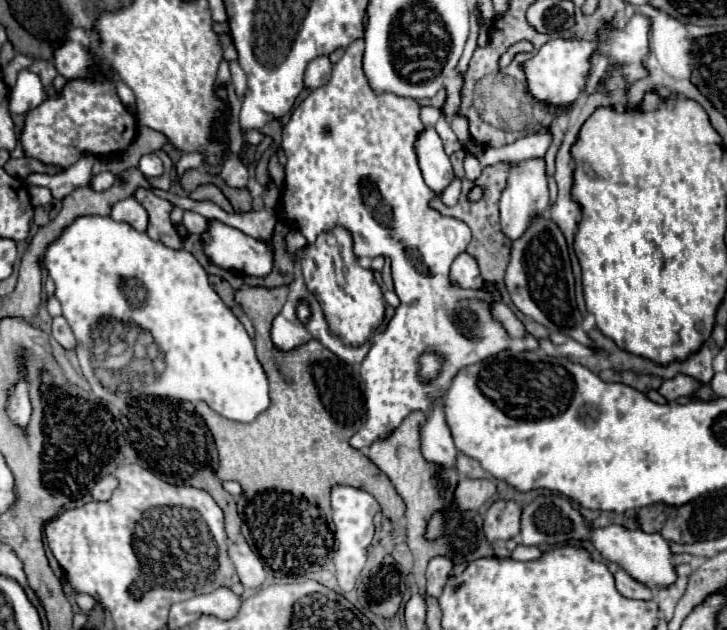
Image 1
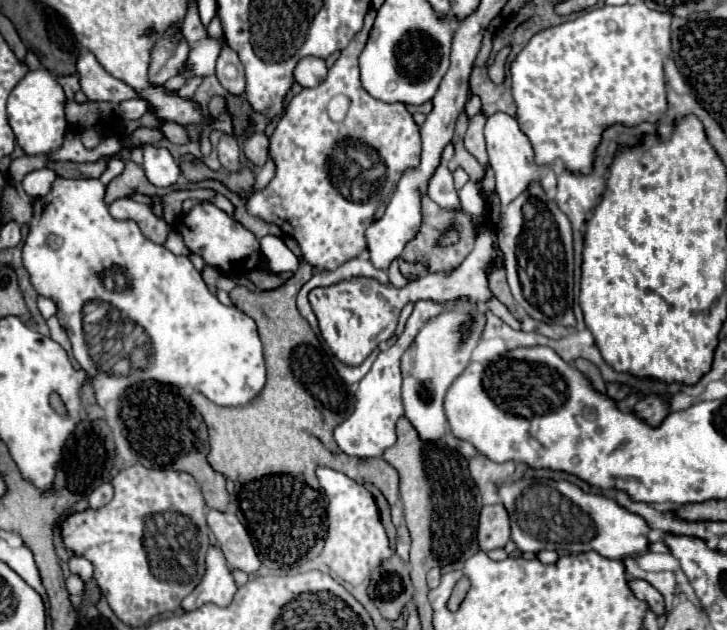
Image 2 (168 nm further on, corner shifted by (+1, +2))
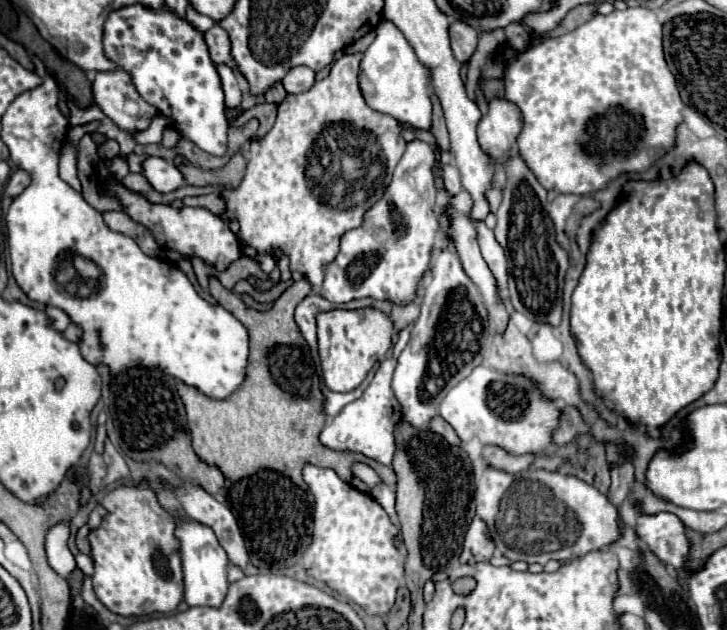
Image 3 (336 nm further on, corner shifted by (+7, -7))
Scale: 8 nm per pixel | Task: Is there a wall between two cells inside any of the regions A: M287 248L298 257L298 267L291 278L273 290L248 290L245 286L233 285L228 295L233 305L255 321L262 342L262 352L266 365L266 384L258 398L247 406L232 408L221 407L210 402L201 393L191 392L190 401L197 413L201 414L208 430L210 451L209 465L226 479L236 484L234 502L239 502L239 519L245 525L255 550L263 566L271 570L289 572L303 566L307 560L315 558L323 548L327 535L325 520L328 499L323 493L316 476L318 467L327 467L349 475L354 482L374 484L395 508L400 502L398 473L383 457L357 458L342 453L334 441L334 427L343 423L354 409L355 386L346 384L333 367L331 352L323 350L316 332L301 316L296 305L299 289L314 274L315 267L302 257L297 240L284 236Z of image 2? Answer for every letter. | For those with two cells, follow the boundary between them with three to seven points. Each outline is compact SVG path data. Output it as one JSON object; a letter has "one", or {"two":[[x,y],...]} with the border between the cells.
{"A":"one"}

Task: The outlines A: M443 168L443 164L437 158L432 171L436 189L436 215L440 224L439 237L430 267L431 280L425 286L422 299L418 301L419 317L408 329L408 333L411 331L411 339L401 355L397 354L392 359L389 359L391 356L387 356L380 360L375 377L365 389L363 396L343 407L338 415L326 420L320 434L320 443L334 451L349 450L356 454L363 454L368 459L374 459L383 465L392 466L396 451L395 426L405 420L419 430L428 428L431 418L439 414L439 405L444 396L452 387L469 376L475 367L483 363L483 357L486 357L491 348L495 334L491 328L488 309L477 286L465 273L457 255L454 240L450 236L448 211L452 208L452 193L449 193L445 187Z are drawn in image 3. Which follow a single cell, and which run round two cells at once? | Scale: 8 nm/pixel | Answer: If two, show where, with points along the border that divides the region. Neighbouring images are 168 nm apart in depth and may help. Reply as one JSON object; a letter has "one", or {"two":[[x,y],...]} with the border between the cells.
{"A":{"two":[[396,356],[391,378],[391,388],[398,401],[402,419]]}}

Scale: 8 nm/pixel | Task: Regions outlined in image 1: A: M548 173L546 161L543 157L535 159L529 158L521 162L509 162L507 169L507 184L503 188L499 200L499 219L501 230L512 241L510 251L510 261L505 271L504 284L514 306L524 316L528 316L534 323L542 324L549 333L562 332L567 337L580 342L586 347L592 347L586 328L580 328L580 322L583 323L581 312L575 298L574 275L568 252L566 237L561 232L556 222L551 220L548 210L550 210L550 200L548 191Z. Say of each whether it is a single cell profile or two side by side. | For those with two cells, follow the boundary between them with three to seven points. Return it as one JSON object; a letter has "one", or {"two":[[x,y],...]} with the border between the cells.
{"A":{"two":[[547,212],[536,213],[522,233],[513,240]]}}

